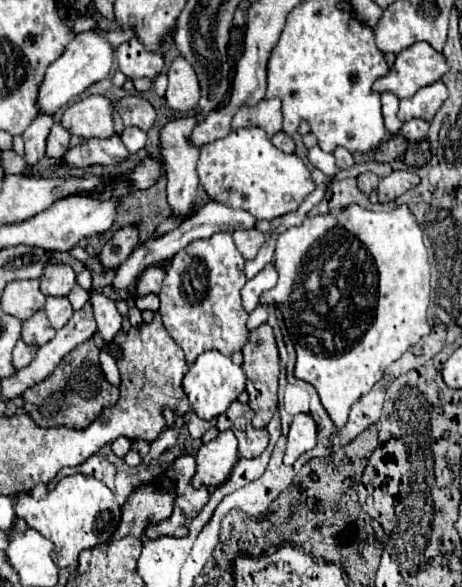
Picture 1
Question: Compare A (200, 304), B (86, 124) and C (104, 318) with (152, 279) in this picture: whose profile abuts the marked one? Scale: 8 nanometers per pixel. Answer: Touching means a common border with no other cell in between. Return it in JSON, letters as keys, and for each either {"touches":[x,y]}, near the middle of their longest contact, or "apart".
{"A":{"touches":[162,281]},"B":"apart","C":"apart"}

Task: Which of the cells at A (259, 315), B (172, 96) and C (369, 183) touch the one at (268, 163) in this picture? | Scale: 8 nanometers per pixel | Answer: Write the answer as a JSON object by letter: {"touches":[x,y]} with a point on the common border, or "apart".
{"A":"apart","B":"apart","C":"apart"}

